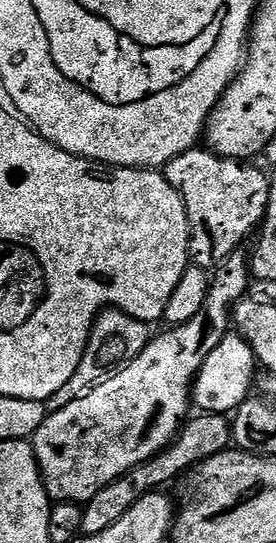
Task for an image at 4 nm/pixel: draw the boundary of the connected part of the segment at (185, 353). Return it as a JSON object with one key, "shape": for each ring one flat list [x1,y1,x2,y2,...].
{"shape":[[240,248,225,260,218,270,214,271,211,280,211,291,205,300,205,308,180,326,164,329,164,334,156,333,150,344,117,376,105,380,93,392,79,394,72,402,64,404,60,410,52,409,45,424,37,428,33,439,35,455,39,461,39,470,43,473,43,486,47,489,48,498,55,502,78,502,86,504,109,484,113,484,123,474,128,474,143,462,163,451,175,441,193,410,191,390,195,387,195,378,201,372,205,360,233,326,233,311,238,302,248,297,247,290,253,286,251,264,246,249]]}

